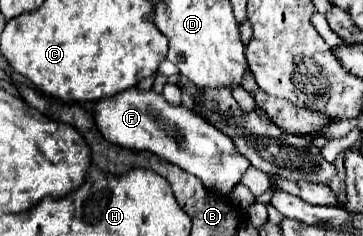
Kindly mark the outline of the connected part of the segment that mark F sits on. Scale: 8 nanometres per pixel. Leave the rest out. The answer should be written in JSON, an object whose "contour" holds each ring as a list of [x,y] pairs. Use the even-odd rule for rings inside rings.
{"contour":[[[128,88],[118,96],[96,102],[92,116],[94,124],[98,124],[98,132],[102,132],[106,140],[114,140],[114,144],[122,144],[124,148],[154,152],[158,158],[198,176],[212,194],[226,196],[234,184],[240,182],[246,168],[250,168],[248,160],[234,148],[234,142],[228,136],[200,118],[194,110],[168,104],[166,98],[154,90]]]}

